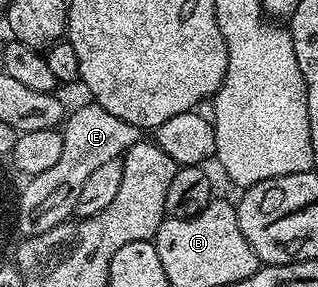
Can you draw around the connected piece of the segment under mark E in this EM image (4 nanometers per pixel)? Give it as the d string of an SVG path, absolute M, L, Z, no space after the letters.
M94 101L87 103L74 112L72 110L62 124L63 152L59 162L42 175L30 178L20 190L18 221L22 236L37 236L68 220L76 210L88 176L103 164L118 160L135 143L144 140L143 129L111 115Z

